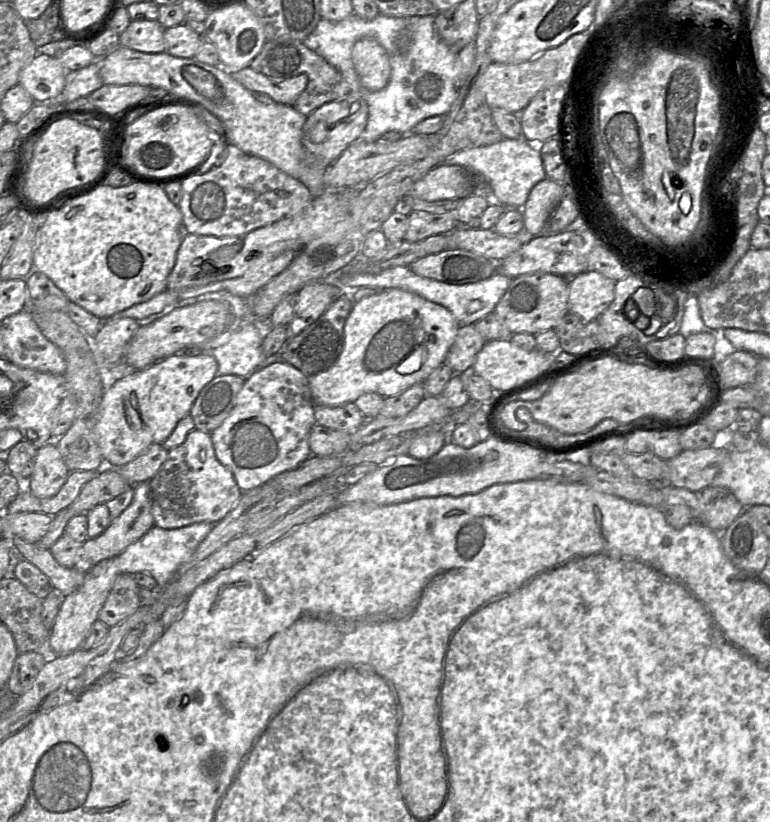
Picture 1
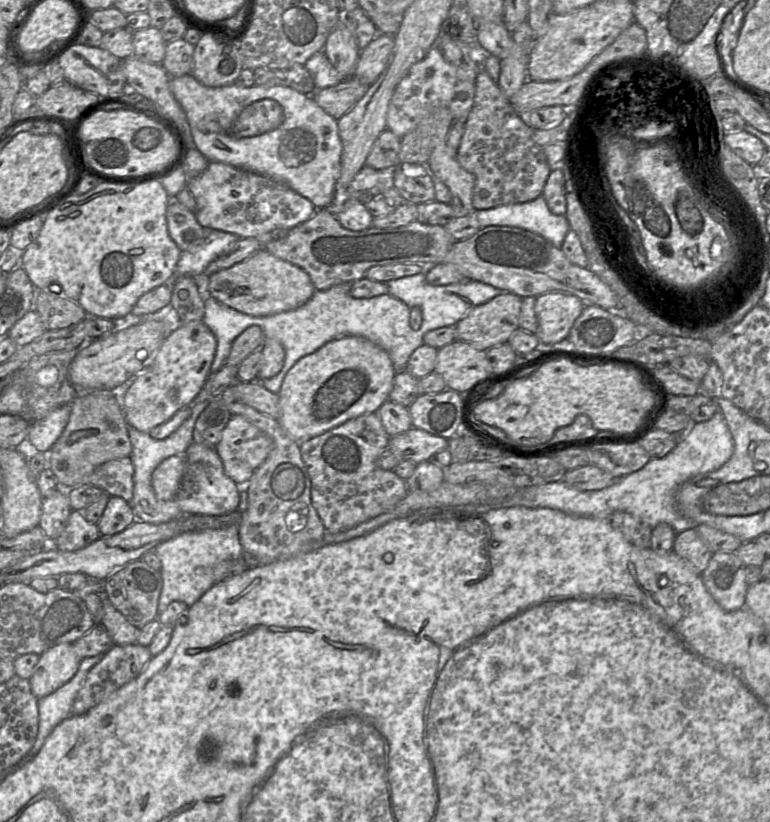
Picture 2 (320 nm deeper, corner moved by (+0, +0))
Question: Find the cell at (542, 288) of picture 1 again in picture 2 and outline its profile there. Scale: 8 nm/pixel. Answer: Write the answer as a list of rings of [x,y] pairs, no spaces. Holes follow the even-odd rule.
[[[503,293],[474,307],[456,325],[456,339],[486,351],[505,344],[519,328],[522,298]]]

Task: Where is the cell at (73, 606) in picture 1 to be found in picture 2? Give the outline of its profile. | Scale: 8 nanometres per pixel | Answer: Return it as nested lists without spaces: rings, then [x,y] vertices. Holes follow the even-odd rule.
[[[72,643],[58,644],[46,650],[29,679],[33,695],[40,699],[62,687],[76,674],[81,660]]]

